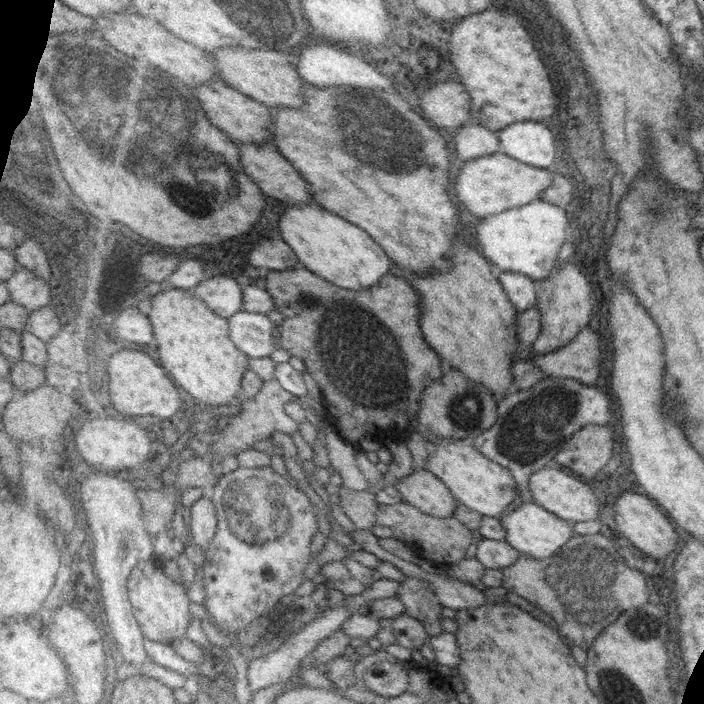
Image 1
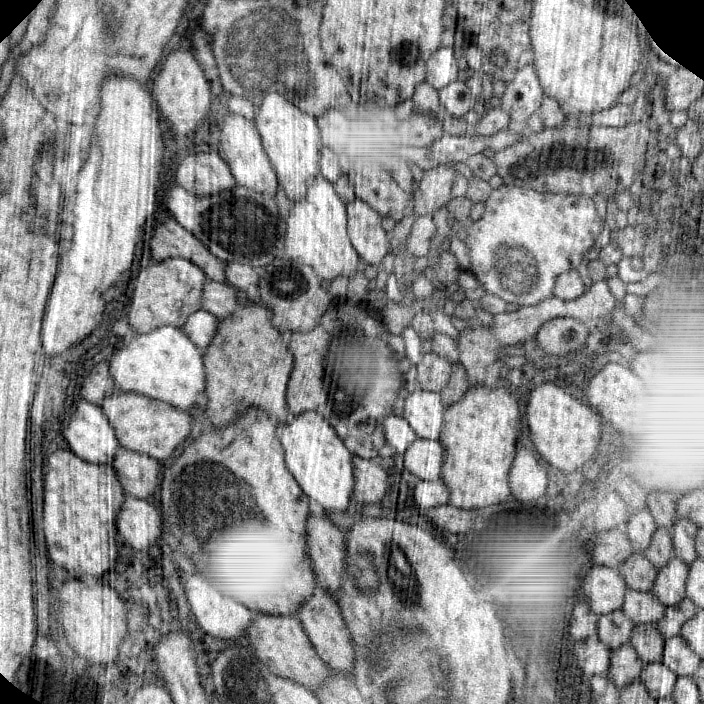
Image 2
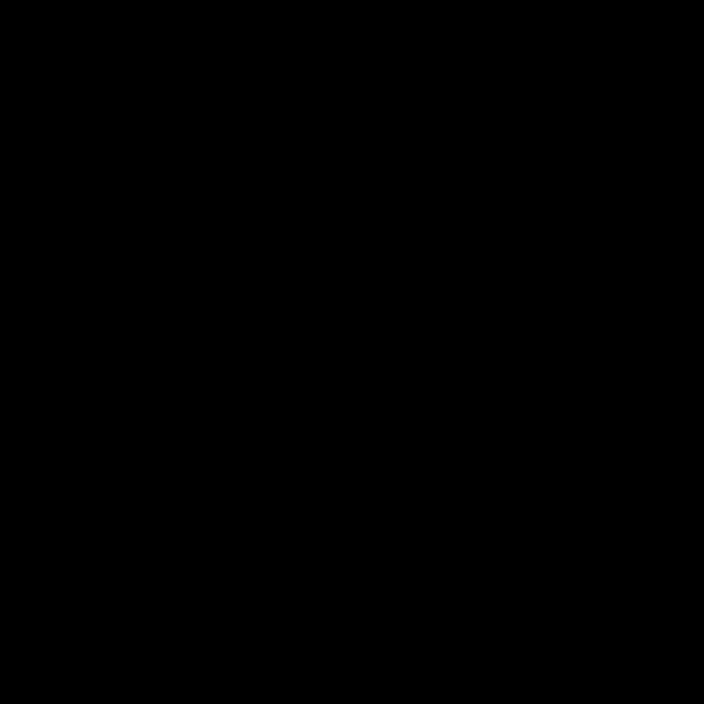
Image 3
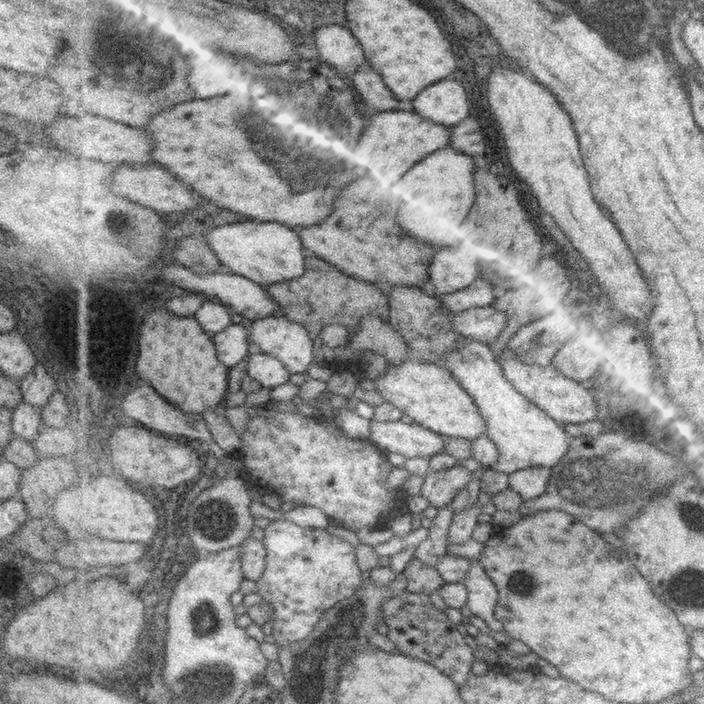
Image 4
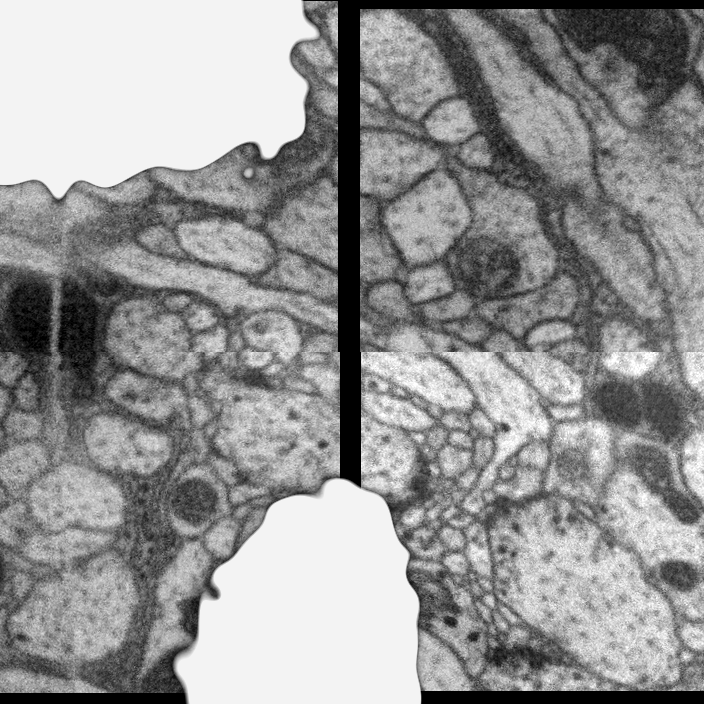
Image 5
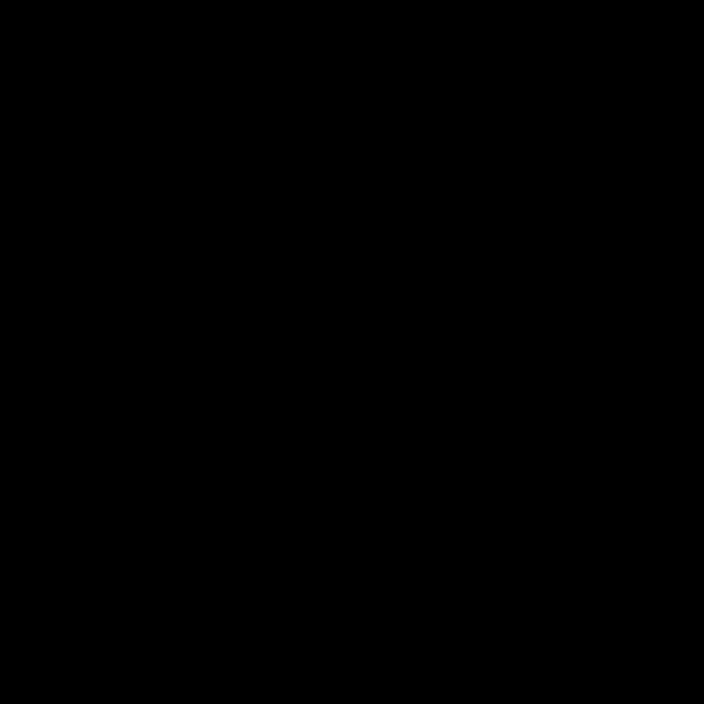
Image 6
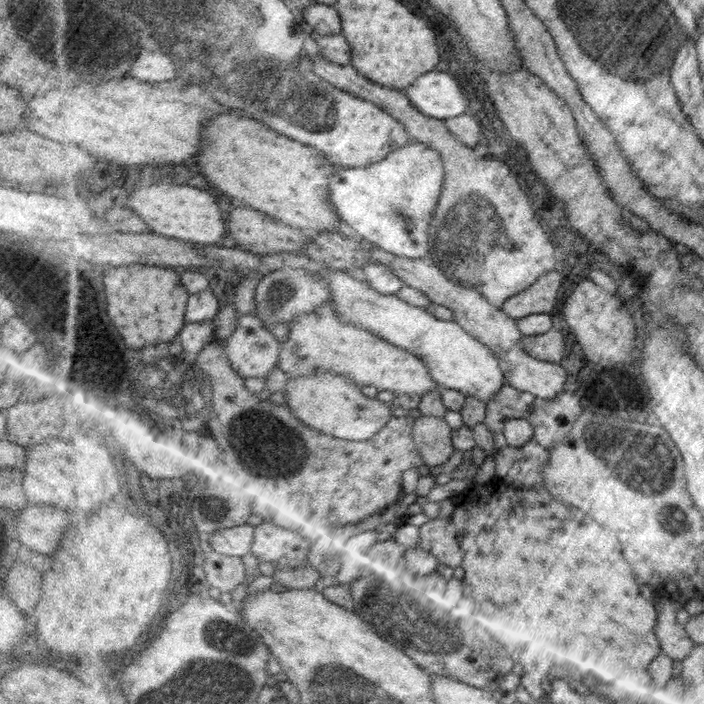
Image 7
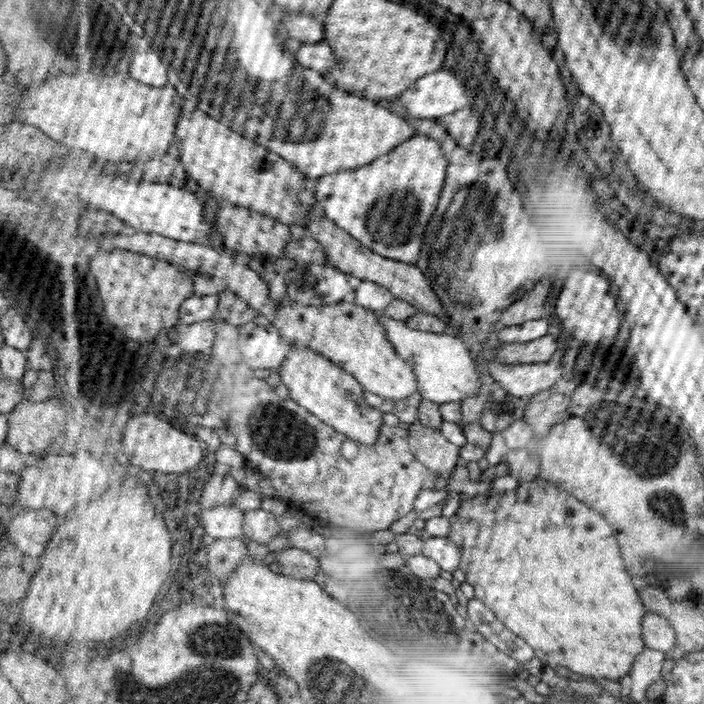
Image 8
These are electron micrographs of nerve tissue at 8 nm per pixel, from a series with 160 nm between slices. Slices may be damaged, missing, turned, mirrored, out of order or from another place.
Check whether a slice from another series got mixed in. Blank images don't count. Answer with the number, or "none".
none

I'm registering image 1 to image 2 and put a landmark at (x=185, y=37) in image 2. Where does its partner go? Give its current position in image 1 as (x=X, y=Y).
(x=655, y=551)

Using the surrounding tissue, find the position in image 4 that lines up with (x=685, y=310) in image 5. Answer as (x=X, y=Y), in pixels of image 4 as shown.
(x=669, y=296)

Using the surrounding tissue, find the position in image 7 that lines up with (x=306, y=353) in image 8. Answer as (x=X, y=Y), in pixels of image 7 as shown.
(x=294, y=354)

